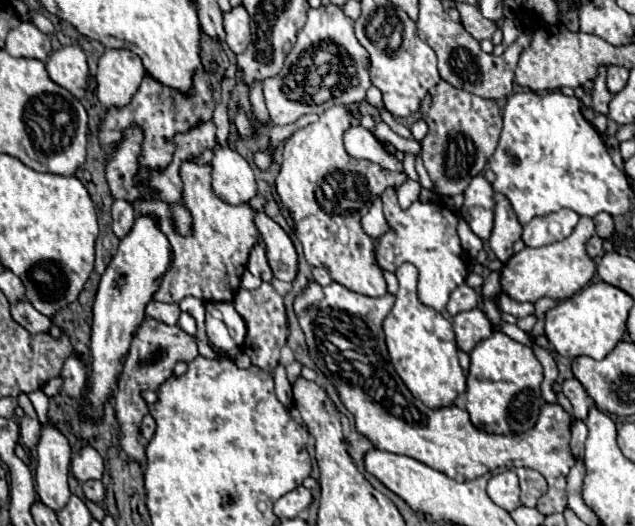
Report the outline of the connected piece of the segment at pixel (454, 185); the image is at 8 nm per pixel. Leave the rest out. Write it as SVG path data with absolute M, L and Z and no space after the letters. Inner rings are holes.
M440 80L428 110L428 134L420 142L424 166L434 182L434 190L444 196L456 196L466 190L472 178L484 172L502 130L502 114L496 100L486 100L462 88Z

